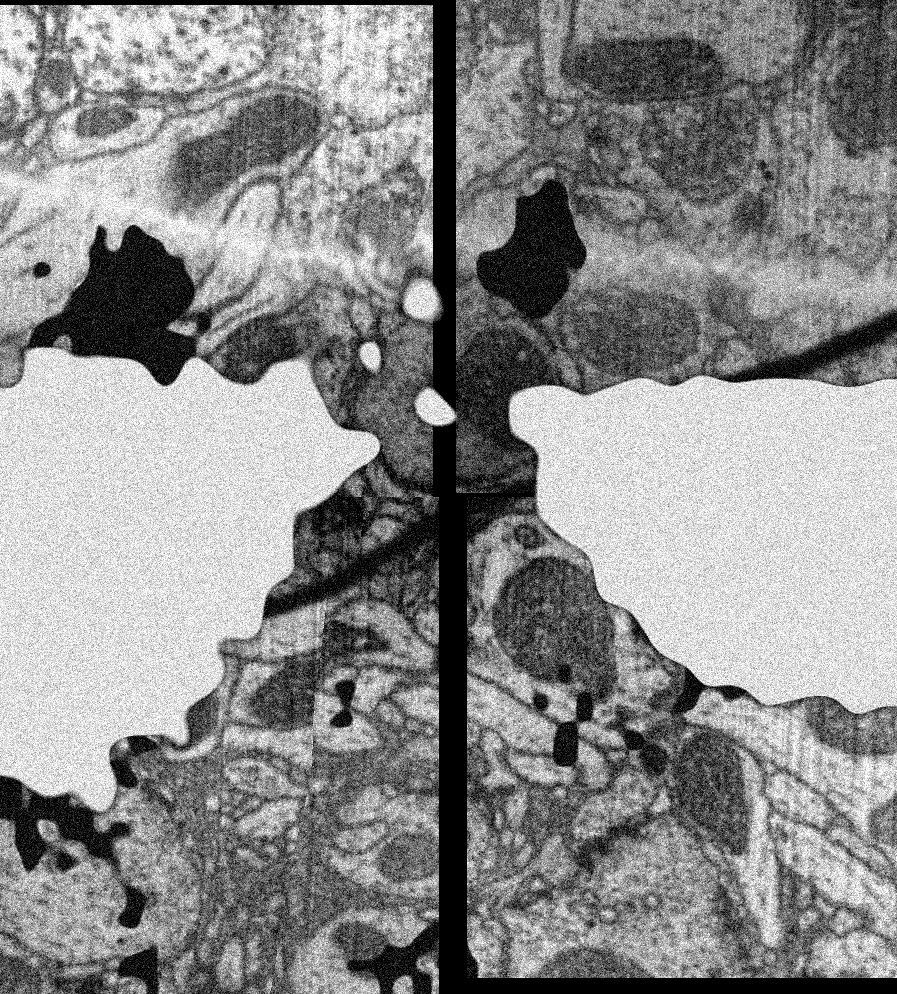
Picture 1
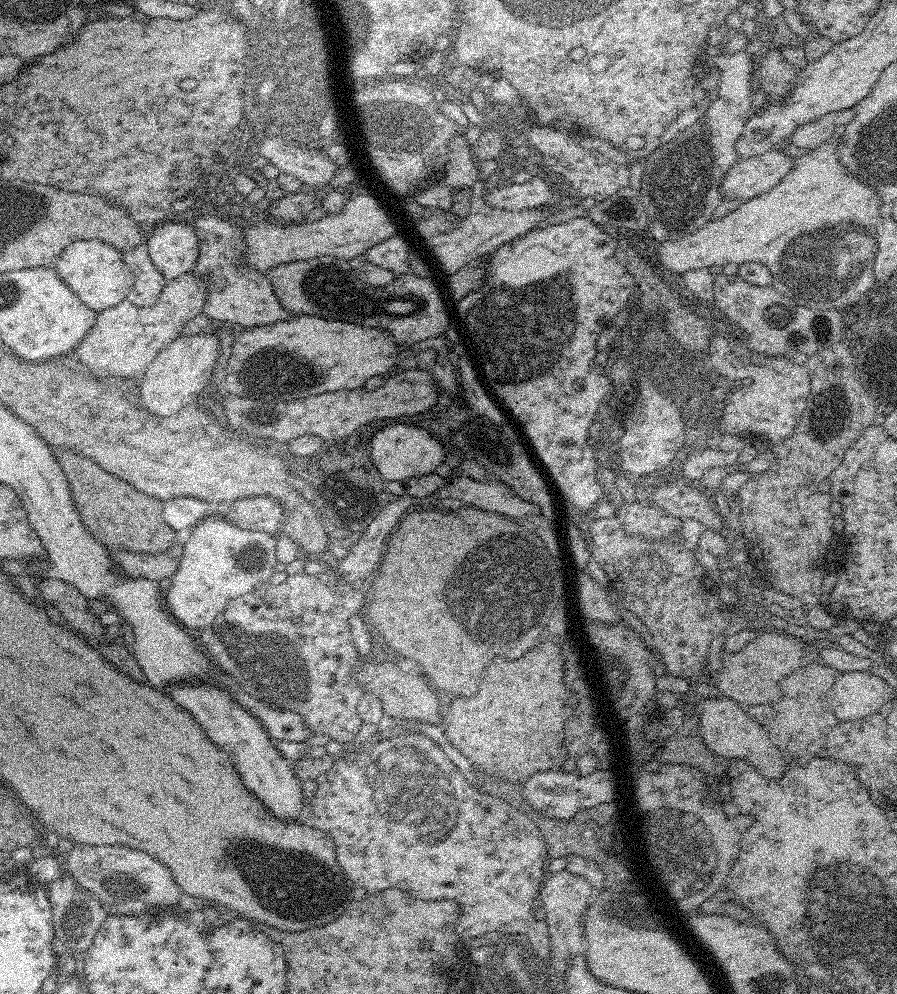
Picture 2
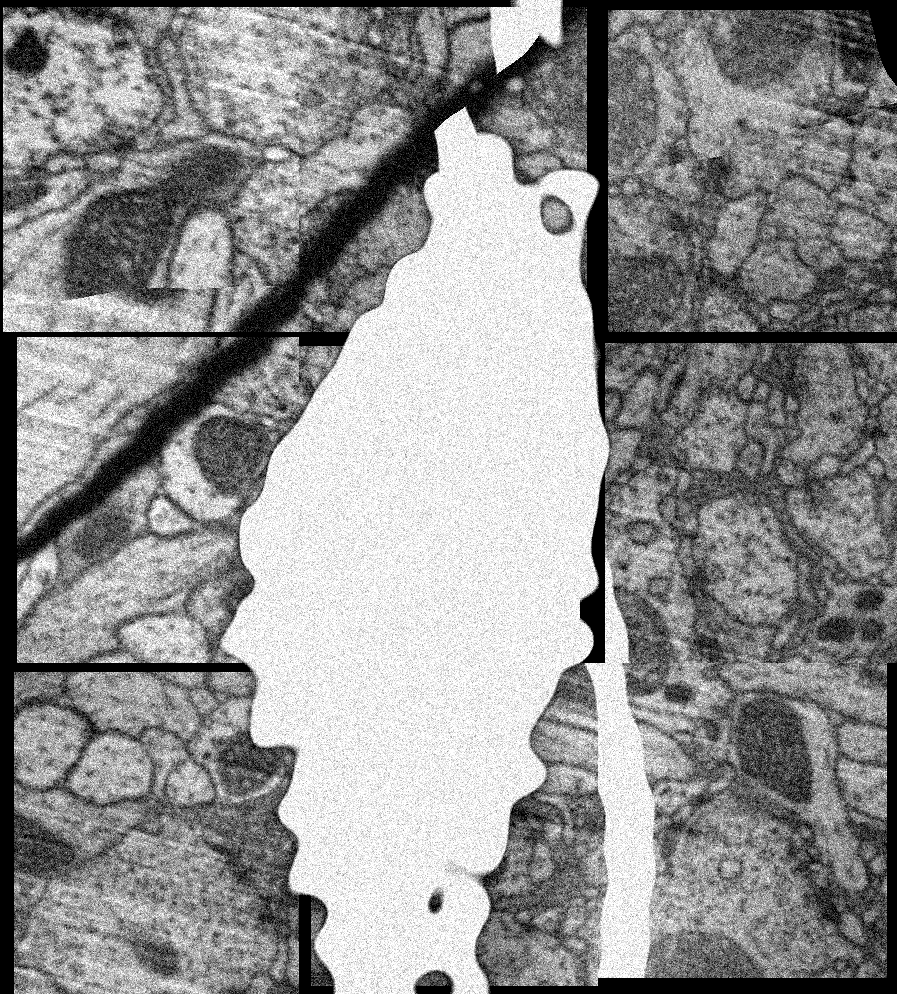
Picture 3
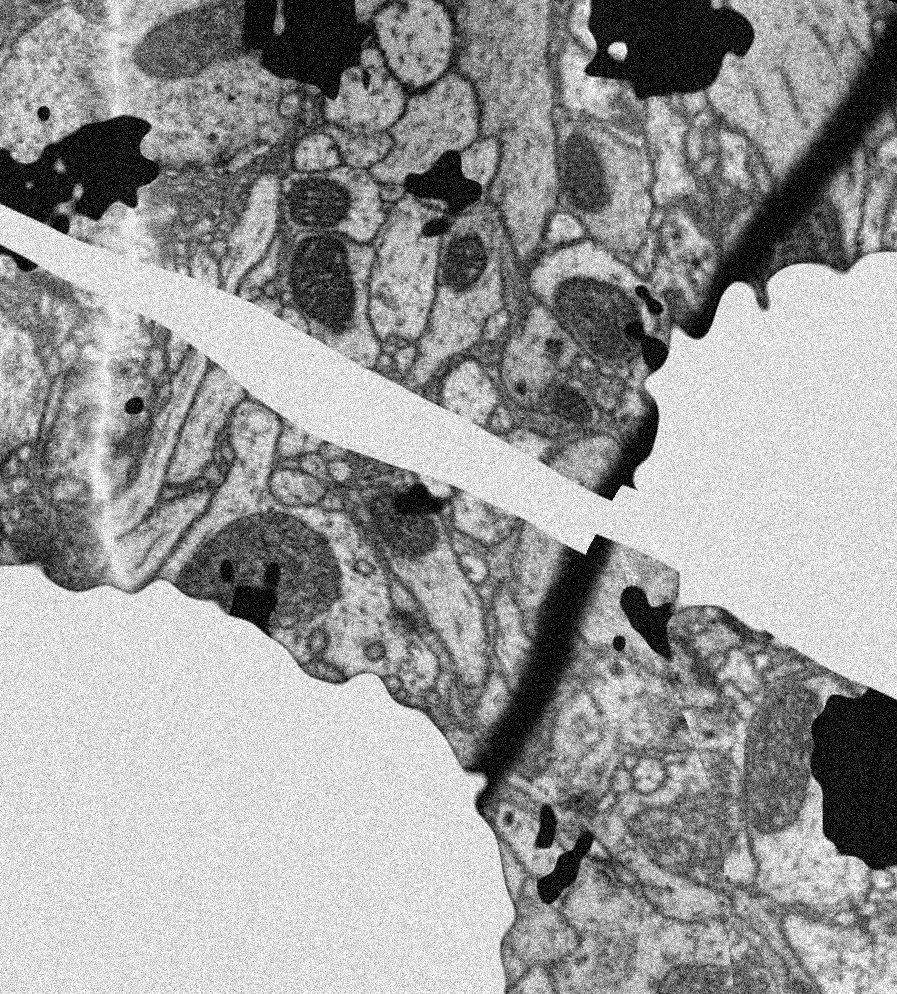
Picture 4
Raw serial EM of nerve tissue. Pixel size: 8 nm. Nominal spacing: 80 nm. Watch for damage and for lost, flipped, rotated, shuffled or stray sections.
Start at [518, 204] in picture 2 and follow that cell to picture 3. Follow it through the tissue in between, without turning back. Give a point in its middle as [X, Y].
[558, 779]

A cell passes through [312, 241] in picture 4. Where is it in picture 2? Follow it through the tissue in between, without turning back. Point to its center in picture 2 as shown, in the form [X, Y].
[416, 310]

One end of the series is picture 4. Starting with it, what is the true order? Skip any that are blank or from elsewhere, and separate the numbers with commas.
4, 3, 1, 2

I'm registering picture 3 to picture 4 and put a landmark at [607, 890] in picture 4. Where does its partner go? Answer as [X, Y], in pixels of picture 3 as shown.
[734, 167]

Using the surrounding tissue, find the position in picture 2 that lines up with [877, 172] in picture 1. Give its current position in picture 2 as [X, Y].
[846, 831]

